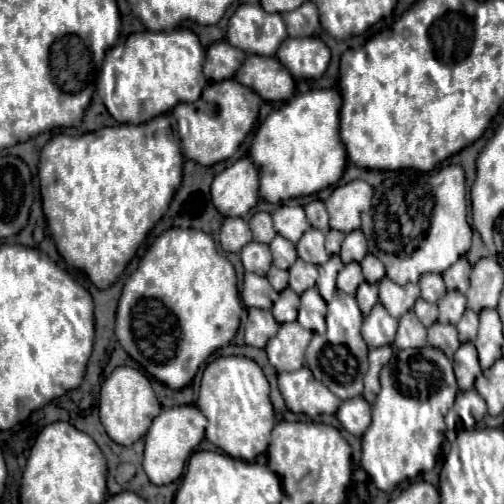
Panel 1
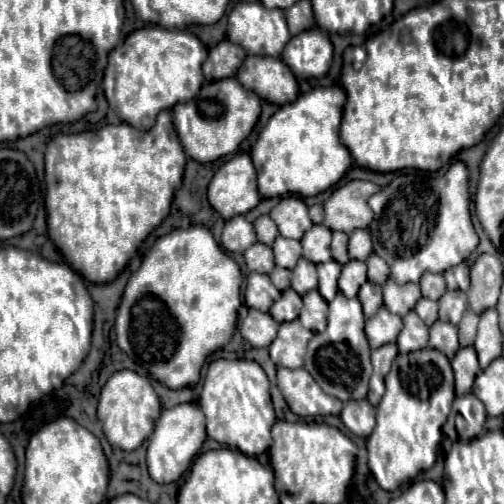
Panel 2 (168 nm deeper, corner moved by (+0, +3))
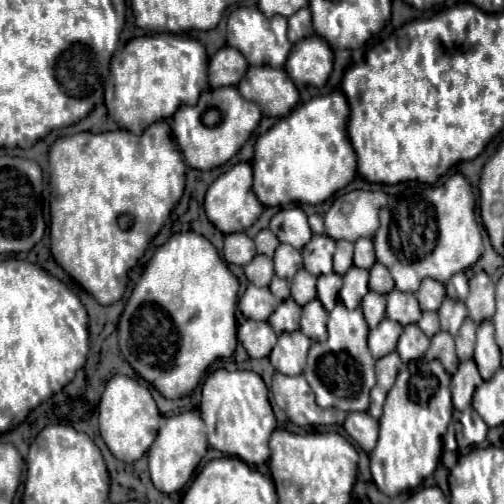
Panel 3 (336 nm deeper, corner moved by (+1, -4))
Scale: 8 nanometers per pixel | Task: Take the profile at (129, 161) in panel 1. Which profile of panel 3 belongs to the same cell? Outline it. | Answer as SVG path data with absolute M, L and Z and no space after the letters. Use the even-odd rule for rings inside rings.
M165 120L151 124L141 136L124 129L115 132L79 132L73 136L59 138L51 146L49 154L51 170L51 254L55 262L79 282L99 304L117 302L127 288L127 272L145 254L149 242L157 236L161 226L167 222L175 204L183 196L185 188L185 162L177 150L171 128ZM131 214L133 226L123 230L119 216Z

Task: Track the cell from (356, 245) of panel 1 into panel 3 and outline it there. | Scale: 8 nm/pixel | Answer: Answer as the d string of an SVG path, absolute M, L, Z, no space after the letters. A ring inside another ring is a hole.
M361 238L355 242L355 256L353 264L357 268L371 268L375 264L375 250L371 238Z

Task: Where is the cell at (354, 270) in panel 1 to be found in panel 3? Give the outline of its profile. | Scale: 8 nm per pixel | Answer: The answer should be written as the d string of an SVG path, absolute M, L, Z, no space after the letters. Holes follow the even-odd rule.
M357 266L349 268L349 272L343 276L343 288L339 296L349 310L355 310L361 304L363 296L369 292L367 282L369 282L369 270L363 270Z

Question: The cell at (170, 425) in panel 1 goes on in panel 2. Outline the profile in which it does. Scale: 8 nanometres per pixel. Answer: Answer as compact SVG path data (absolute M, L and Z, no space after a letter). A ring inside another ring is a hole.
M182 403L172 409L164 409L160 419L156 421L154 433L148 437L148 473L156 483L172 483L178 481L184 471L192 465L192 459L200 451L206 439L206 419L196 403Z

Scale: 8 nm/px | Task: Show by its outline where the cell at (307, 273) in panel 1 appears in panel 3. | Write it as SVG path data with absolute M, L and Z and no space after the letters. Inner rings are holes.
M301 268L301 272L297 272L297 276L291 282L291 296L299 306L305 306L309 300L317 298L317 290L315 290L317 278L313 274L309 274L305 268Z

